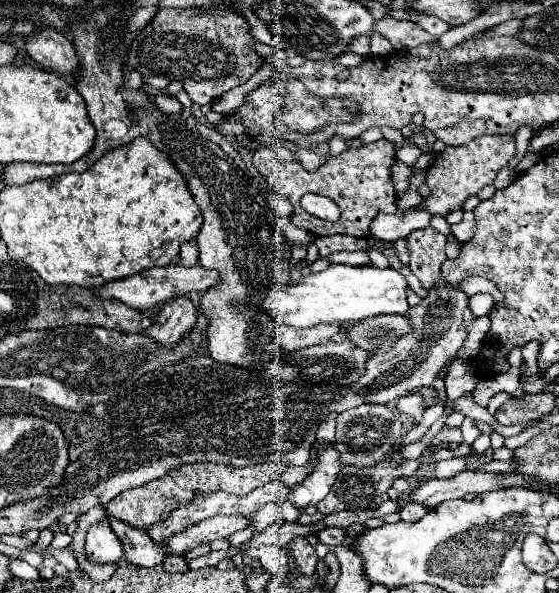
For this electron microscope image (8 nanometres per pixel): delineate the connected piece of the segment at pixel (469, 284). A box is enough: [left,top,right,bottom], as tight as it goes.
[460,276,504,305]

